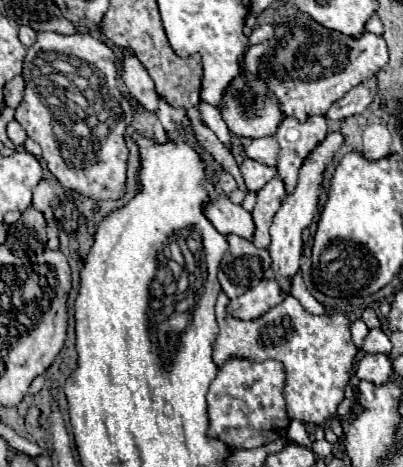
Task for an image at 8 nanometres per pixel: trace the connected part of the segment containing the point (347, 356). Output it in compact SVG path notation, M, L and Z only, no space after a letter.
M220 292L218 302L216 302L216 318L218 318L220 332L218 332L218 338L214 344L214 362L218 366L224 366L224 362L230 358L242 358L242 360L254 360L254 362L264 362L264 360L282 362L284 372L286 372L284 402L286 402L288 418L300 420L304 426L326 424L334 416L340 400L344 398L342 388L350 380L352 358L356 354L354 342L350 336L350 320L342 312L330 312L330 314L314 316L314 314L306 312L294 296L288 296L282 304L270 308L264 316L254 318L254 320L238 320L238 318L228 316L226 306L228 306L228 296L224 292Z

